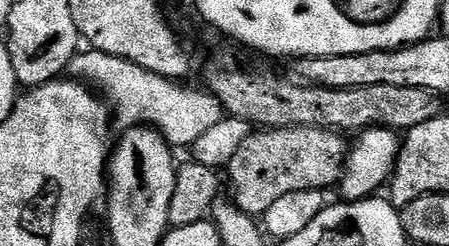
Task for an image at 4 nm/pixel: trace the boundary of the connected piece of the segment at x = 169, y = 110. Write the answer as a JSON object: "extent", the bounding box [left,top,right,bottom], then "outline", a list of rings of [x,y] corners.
{"extent":[68,49,225,147],"outline":[[[87,49],[74,56],[68,69],[69,75],[88,84],[98,82],[106,94],[105,99],[112,113],[113,127],[120,132],[130,128],[151,126],[158,129],[171,147],[188,146],[220,123],[225,115],[222,104],[209,91],[188,90],[166,76],[146,71],[127,59]]]}

